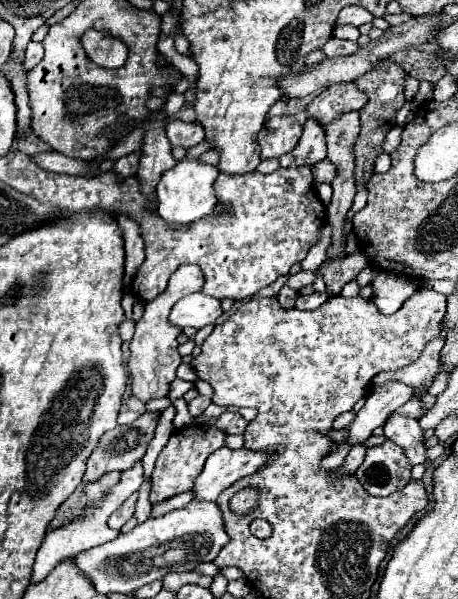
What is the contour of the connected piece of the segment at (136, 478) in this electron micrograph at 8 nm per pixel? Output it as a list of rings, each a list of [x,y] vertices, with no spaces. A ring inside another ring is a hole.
[[[138,462],[138,464],[134,464],[130,470],[122,472],[120,482],[118,482],[104,498],[100,498],[98,502],[94,502],[92,508],[88,508],[88,510],[82,514],[82,518],[76,518],[72,524],[66,524],[66,526],[62,526],[62,528],[50,530],[50,532],[46,534],[40,550],[38,550],[38,556],[36,556],[36,562],[34,562],[34,572],[32,572],[32,582],[44,580],[46,574],[48,574],[60,560],[70,558],[70,556],[76,556],[76,554],[80,554],[80,552],[84,552],[84,550],[88,550],[88,548],[94,548],[94,546],[100,546],[100,544],[104,544],[104,542],[114,540],[114,538],[118,536],[118,532],[112,530],[112,528],[108,528],[108,524],[106,524],[106,522],[108,522],[108,516],[110,516],[132,492],[136,492],[140,486],[142,486],[142,464]]]

